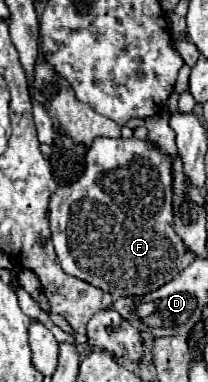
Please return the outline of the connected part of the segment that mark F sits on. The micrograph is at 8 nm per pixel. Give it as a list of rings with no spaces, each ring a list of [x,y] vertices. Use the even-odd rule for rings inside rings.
[[[169,113],[153,115],[147,119],[149,141],[109,139],[97,137],[87,153],[87,167],[79,181],[59,187],[51,195],[49,223],[55,253],[67,275],[83,279],[117,297],[147,295],[167,281],[171,281],[183,269],[183,257],[187,253],[181,237],[173,229],[171,209],[171,163],[175,159],[175,137],[169,129]]]

